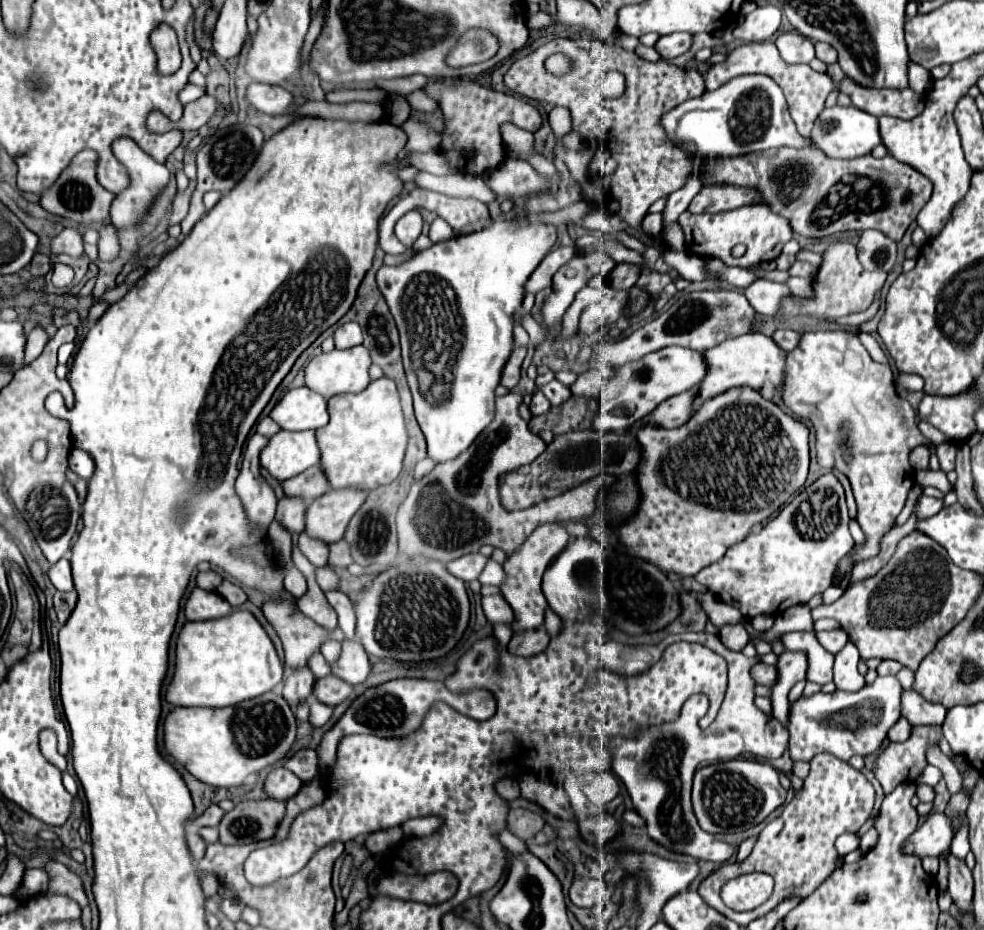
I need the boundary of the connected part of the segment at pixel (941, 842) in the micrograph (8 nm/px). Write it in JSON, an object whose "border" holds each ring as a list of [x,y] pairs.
{"border":[[[931,813],[927,821],[903,843],[901,851],[915,857],[939,857],[953,839],[953,825],[945,813]]]}

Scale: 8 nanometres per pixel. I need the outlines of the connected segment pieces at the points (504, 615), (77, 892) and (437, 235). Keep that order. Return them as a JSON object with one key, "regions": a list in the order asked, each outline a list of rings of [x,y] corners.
{"regions":[[[[501,593],[483,597],[481,599],[481,605],[483,605],[483,611],[485,611],[485,615],[487,615],[487,619],[491,623],[511,623],[513,621],[511,605],[503,599]]],[[[51,859],[51,861],[45,863],[45,869],[47,869],[49,877],[51,877],[47,893],[65,895],[65,897],[73,899],[81,909],[89,903],[87,895],[85,895],[85,889],[83,889],[83,881],[75,873],[71,873],[63,863]]],[[[435,219],[433,223],[431,223],[431,229],[429,229],[429,239],[433,241],[433,243],[439,243],[439,241],[443,241],[443,239],[451,239],[453,237],[453,231],[451,231],[451,227],[443,221],[443,219]]]]}

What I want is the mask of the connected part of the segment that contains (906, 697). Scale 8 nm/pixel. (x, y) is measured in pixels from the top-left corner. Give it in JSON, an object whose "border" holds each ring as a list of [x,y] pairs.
{"border":[[[915,691],[903,693],[903,715],[913,725],[941,725],[947,709],[941,703],[929,703]]]}

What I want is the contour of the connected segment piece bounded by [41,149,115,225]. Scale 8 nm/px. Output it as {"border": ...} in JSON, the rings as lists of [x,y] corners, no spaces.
{"border":[[[83,149],[79,151],[67,169],[59,175],[59,179],[41,195],[41,207],[47,209],[53,215],[71,219],[75,223],[105,223],[109,219],[109,207],[115,199],[115,195],[107,189],[103,189],[95,177],[97,169],[97,153],[93,149]]]}

